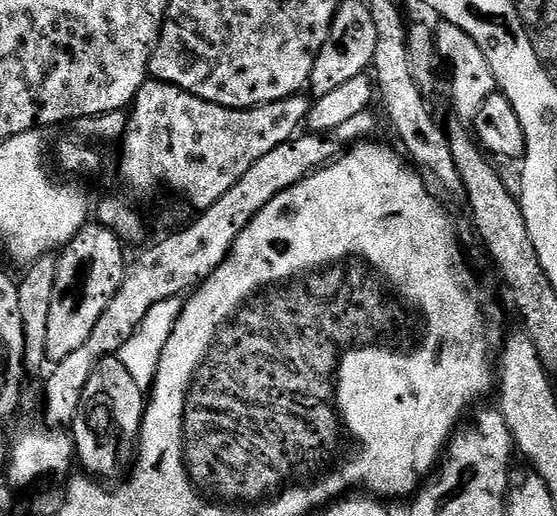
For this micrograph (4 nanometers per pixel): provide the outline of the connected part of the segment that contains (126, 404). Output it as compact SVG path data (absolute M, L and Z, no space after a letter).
M107 355L90 373L86 389L82 389L82 405L70 425L74 455L84 462L89 476L100 481L119 480L127 476L138 455L140 426L144 423L146 391L130 377L130 366L116 355Z

